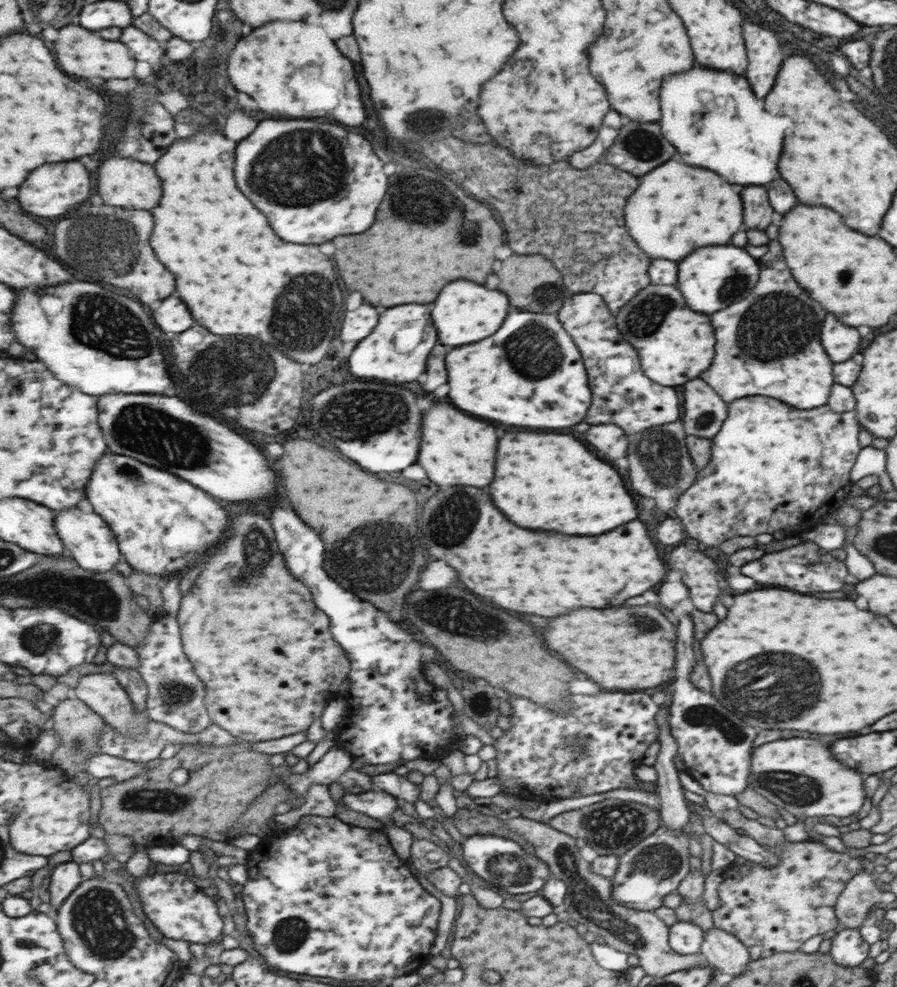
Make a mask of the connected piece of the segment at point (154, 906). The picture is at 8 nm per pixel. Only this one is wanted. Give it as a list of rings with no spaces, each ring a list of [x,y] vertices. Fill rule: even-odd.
[[[157,872],[155,876],[135,878],[139,888],[139,898],[143,902],[143,910],[147,918],[153,922],[153,926],[165,936],[173,940],[185,940],[189,944],[207,944],[221,938],[223,934],[223,918],[219,914],[219,908],[215,904],[213,896],[207,896],[201,892],[199,886],[195,886],[189,876],[179,872]]]

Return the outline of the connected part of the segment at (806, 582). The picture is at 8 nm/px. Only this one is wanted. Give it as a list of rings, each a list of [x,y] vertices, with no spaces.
[[[803,540],[803,544],[799,546],[791,546],[773,554],[765,554],[759,560],[747,562],[745,566],[741,566],[741,574],[753,578],[759,584],[767,584],[767,586],[783,586],[789,588],[793,592],[835,592],[843,586],[847,570],[843,560],[835,560],[831,556],[831,552],[825,552],[821,548],[817,548],[815,544]]]

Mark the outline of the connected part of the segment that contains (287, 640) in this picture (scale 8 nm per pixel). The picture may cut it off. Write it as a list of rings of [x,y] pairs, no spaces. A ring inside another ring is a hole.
[[[245,510],[243,514],[239,514],[233,520],[233,534],[231,534],[229,542],[225,542],[217,550],[213,550],[205,572],[199,576],[199,580],[195,582],[189,596],[183,598],[183,606],[181,606],[181,612],[179,612],[177,620],[181,622],[181,632],[183,632],[183,640],[185,640],[185,654],[189,656],[191,664],[197,668],[197,674],[203,678],[203,682],[207,686],[207,708],[211,712],[213,724],[223,726],[233,736],[237,736],[241,742],[253,744],[253,742],[279,740],[279,738],[303,734],[311,724],[315,724],[317,718],[321,718],[325,706],[333,698],[339,696],[341,684],[345,680],[349,680],[349,674],[353,670],[353,664],[349,662],[349,656],[339,646],[339,642],[333,638],[333,630],[331,630],[333,620],[331,620],[331,616],[317,606],[317,600],[315,600],[313,592],[301,580],[297,580],[291,574],[291,568],[287,566],[285,556],[281,554],[277,534],[275,534],[271,522],[261,514],[253,514],[251,510]]]

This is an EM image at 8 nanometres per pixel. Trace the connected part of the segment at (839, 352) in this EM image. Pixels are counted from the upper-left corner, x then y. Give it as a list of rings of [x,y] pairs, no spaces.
[[[831,314],[825,318],[825,326],[821,326],[821,342],[825,342],[825,350],[829,350],[833,362],[849,360],[859,348],[857,330],[843,326]]]

